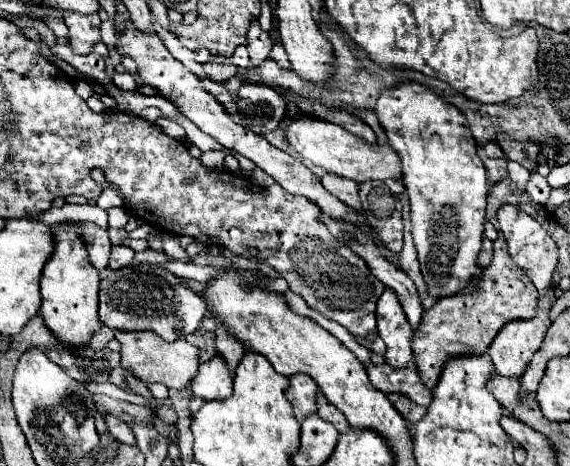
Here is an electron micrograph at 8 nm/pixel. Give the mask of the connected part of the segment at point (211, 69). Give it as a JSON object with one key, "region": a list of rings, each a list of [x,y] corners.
{"region":[[[212,58],[212,62],[206,64],[206,72],[214,82],[224,82],[236,72],[236,66],[230,62],[230,58]]]}

